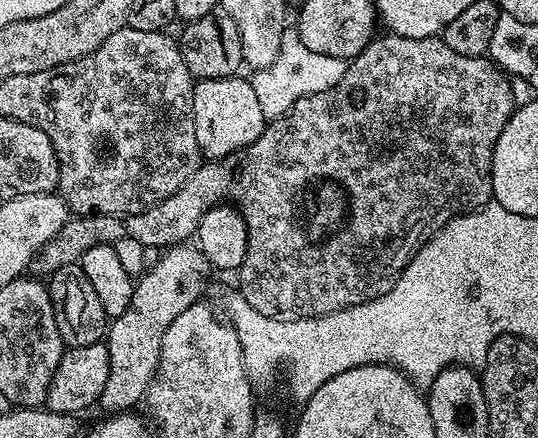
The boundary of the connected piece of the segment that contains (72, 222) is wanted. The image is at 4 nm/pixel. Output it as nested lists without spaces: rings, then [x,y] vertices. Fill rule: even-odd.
[[[393,34],[385,35],[379,35],[371,40],[370,45],[360,55],[347,63],[344,78],[340,78],[336,86],[328,90],[320,90],[320,94],[308,94],[297,100],[280,118],[269,121],[260,138],[249,144],[237,158],[223,158],[202,163],[196,174],[192,174],[192,178],[188,178],[188,182],[184,182],[184,186],[176,190],[176,194],[159,200],[151,208],[145,208],[135,216],[125,217],[126,228],[122,228],[121,219],[112,216],[74,216],[67,220],[60,234],[56,234],[56,238],[52,238],[35,254],[28,269],[29,275],[34,278],[49,278],[56,270],[69,264],[79,263],[82,255],[92,250],[92,246],[113,244],[124,232],[125,235],[142,243],[147,250],[153,248],[162,250],[167,246],[181,244],[189,241],[197,233],[200,218],[208,214],[210,208],[217,208],[218,205],[227,203],[238,209],[248,230],[248,250],[244,254],[244,262],[236,269],[236,277],[238,276],[237,291],[246,299],[248,306],[252,306],[252,310],[275,318],[309,318],[360,306],[392,290],[396,278],[406,269],[411,258],[424,247],[426,241],[445,229],[455,216],[469,214],[475,208],[483,208],[484,205],[491,203],[494,194],[492,158],[496,150],[496,142],[508,118],[514,112],[516,102],[512,98],[510,76],[486,56],[456,54],[456,50],[452,50],[452,46],[448,46],[438,36],[404,38]]]

